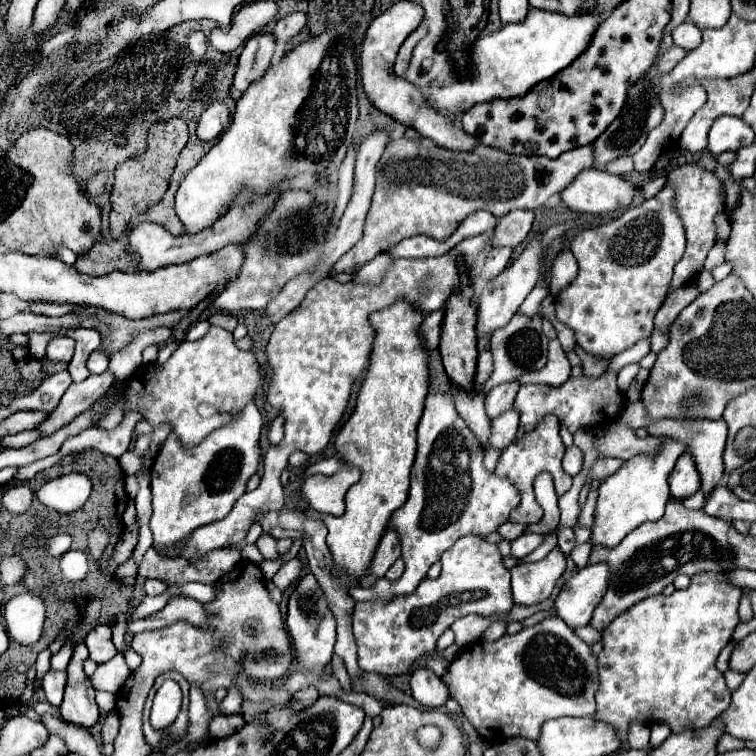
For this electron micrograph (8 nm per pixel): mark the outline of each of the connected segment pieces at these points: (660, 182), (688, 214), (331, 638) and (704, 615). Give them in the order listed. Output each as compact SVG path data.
M656 176L656 178L648 180L648 182L642 186L642 194L644 194L644 198L646 198L646 200L652 198L664 184L666 184L666 176Z
M684 164L668 174L668 182L676 186L676 210L684 222L688 246L682 256L682 260L674 268L670 290L678 290L684 286L692 286L698 280L698 274L704 268L704 260L712 246L716 244L716 224L714 218L724 210L724 198L722 198L722 186L714 172L704 170L698 164Z
M306 574L300 578L298 586L290 594L288 600L288 614L286 614L286 628L294 646L294 658L298 662L298 668L304 672L318 672L322 670L330 658L332 658L332 648L336 642L336 620L330 610L328 600L324 598L324 592L320 584L316 582L314 574Z
M702 572L692 576L692 582L684 590L674 590L672 596L652 596L634 604L622 612L602 632L602 652L598 654L600 690L596 694L596 720L604 720L616 728L622 740L630 720L640 722L666 722L672 732L682 732L686 726L708 726L730 706L732 692L726 686L724 676L716 670L714 662L720 650L732 640L738 626L738 600L742 590L732 582L726 582L724 572Z

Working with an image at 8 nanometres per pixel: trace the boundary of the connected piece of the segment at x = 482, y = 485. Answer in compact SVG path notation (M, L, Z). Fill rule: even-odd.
M446 392L428 394L424 416L418 424L418 454L410 474L410 494L406 504L392 512L388 522L388 528L398 534L406 568L398 582L390 582L388 587L379 587L379 581L372 585L379 589L383 602L412 594L422 578L426 578L428 568L458 538L498 532L510 520L512 510L520 504L520 492L506 478L484 470L482 456L482 444L468 430L460 414L456 414L452 396Z

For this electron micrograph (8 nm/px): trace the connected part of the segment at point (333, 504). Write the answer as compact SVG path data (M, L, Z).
M342 468L332 476L308 476L300 488L302 498L308 502L308 508L320 514L332 514L332 516L342 516L344 514L344 494L348 492L348 488L360 478L360 470L356 468Z

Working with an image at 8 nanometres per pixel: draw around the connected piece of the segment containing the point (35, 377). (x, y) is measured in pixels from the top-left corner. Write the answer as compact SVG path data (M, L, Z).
M37 359L30 361L19 360L17 362L18 369L21 373L22 379L24 376L24 382L26 386L36 389L45 378L45 374L41 368L41 362Z

